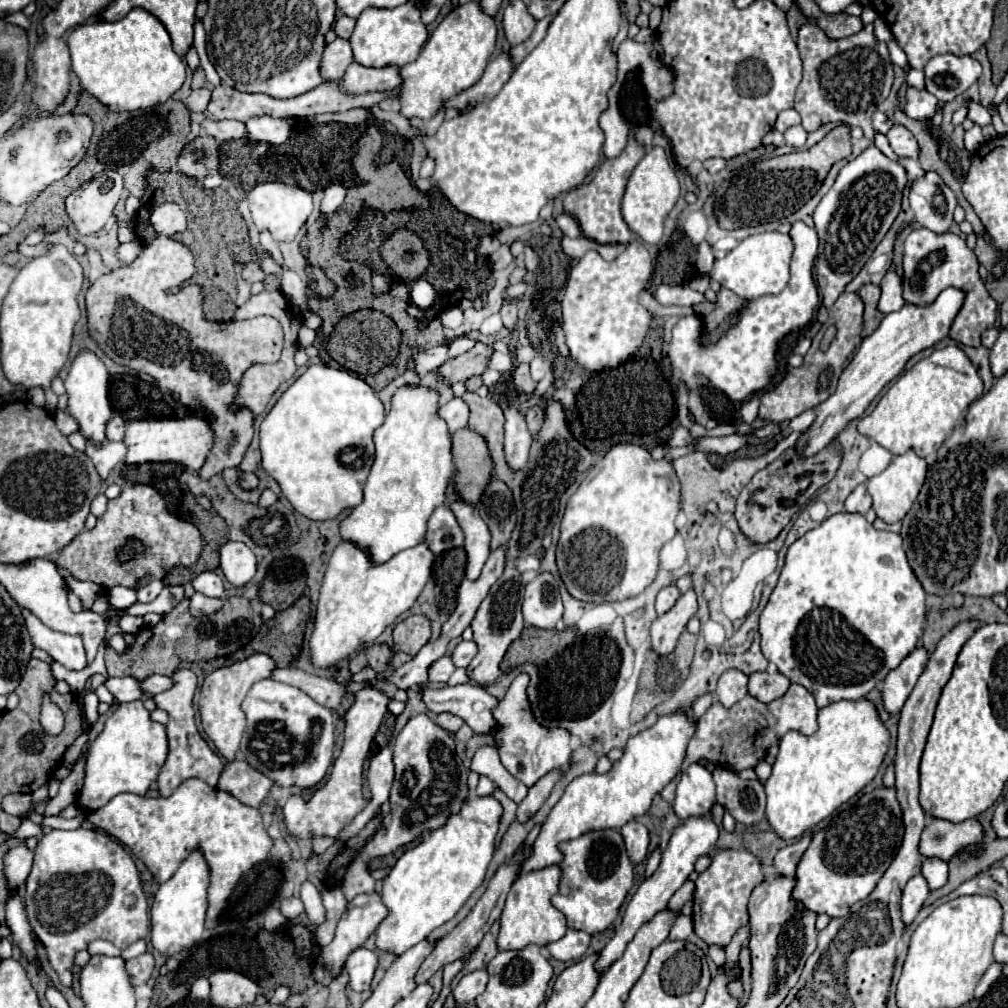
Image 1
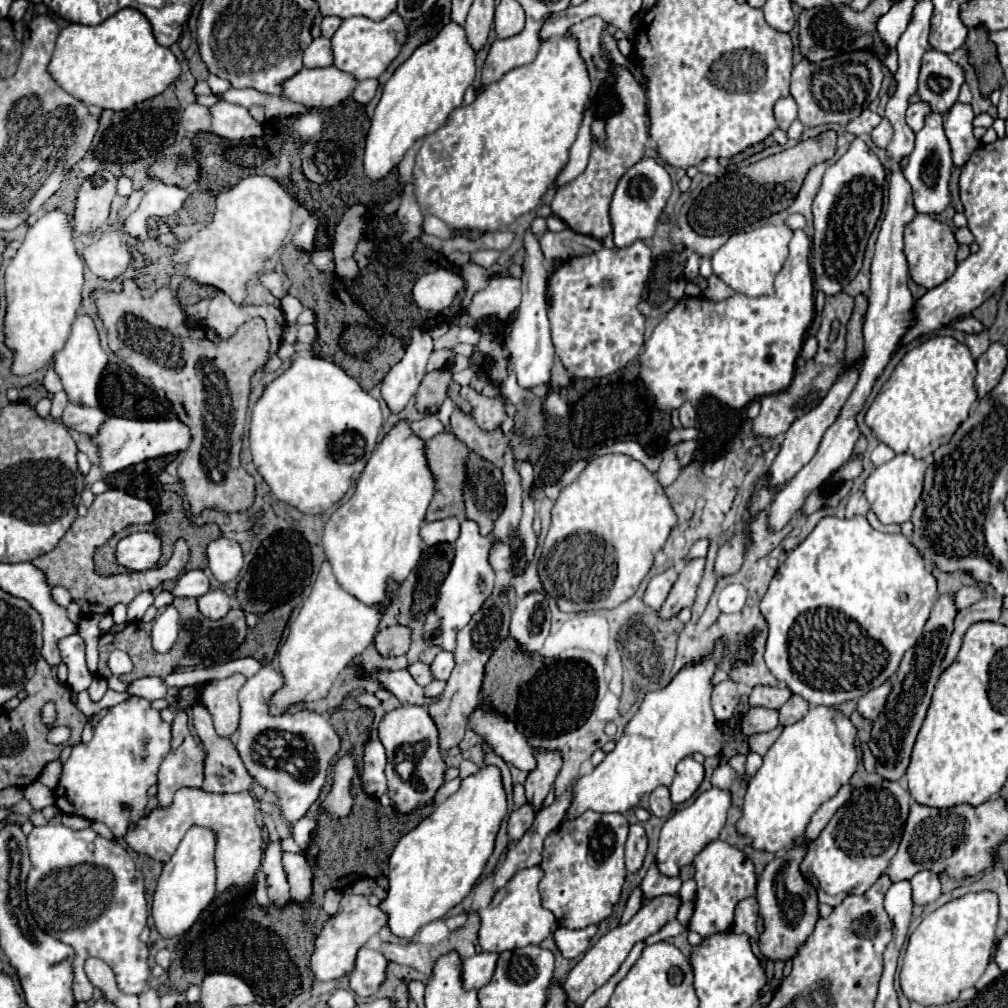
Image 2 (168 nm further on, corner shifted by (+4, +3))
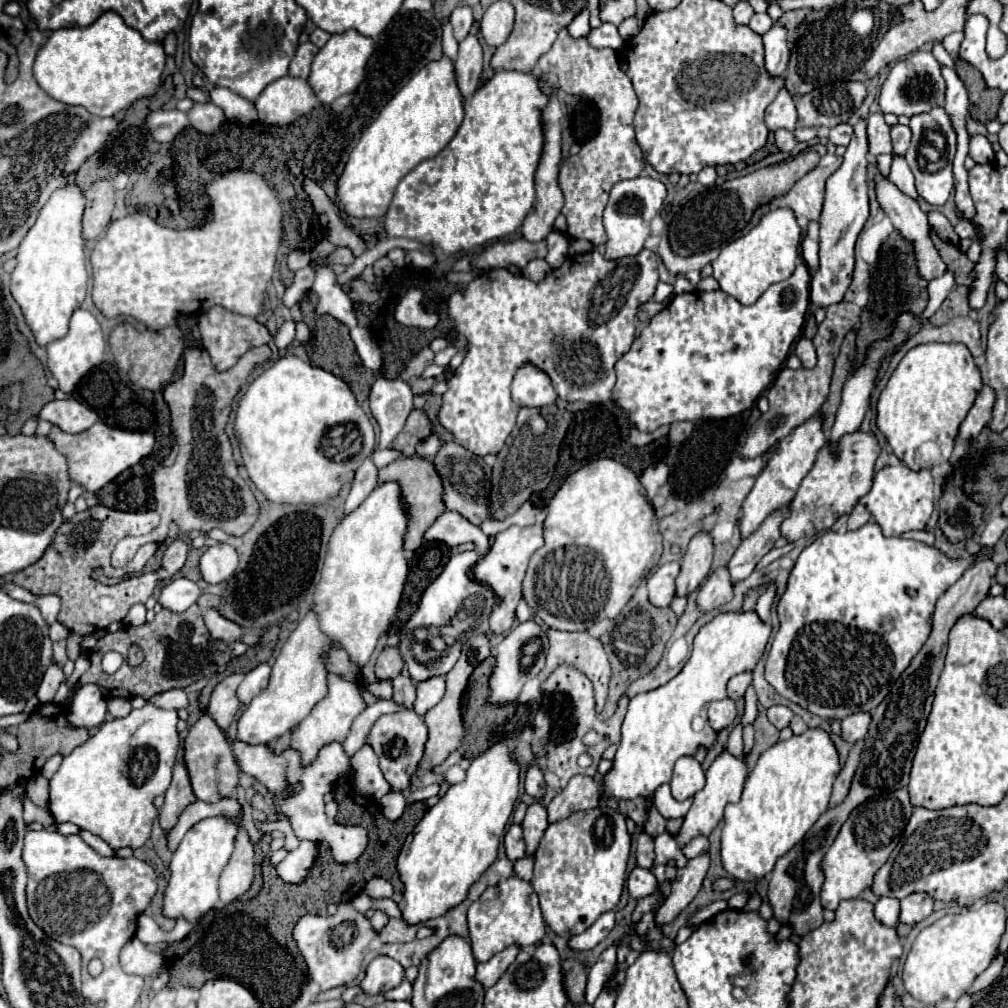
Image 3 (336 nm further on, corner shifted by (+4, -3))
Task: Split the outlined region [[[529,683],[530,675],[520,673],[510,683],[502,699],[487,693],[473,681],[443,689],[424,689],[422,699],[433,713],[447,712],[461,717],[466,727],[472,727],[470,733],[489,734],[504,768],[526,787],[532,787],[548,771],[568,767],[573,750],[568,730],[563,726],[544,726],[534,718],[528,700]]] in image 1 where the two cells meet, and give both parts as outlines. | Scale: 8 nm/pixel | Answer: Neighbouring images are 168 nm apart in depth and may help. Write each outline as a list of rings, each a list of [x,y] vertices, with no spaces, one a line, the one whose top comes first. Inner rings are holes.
[[[520,673],[510,683],[504,697],[497,701],[496,707],[492,708],[495,724],[489,732],[492,746],[496,748],[504,768],[526,787],[532,787],[552,769],[568,767],[573,755],[570,744],[571,734],[568,730],[563,726],[544,726],[534,718],[528,700],[529,683],[530,675],[526,673]]]
[[[473,681],[443,689],[424,689],[422,699],[433,713],[447,712],[461,717],[466,727],[472,727],[470,733],[489,734],[495,724],[492,708],[499,699]]]

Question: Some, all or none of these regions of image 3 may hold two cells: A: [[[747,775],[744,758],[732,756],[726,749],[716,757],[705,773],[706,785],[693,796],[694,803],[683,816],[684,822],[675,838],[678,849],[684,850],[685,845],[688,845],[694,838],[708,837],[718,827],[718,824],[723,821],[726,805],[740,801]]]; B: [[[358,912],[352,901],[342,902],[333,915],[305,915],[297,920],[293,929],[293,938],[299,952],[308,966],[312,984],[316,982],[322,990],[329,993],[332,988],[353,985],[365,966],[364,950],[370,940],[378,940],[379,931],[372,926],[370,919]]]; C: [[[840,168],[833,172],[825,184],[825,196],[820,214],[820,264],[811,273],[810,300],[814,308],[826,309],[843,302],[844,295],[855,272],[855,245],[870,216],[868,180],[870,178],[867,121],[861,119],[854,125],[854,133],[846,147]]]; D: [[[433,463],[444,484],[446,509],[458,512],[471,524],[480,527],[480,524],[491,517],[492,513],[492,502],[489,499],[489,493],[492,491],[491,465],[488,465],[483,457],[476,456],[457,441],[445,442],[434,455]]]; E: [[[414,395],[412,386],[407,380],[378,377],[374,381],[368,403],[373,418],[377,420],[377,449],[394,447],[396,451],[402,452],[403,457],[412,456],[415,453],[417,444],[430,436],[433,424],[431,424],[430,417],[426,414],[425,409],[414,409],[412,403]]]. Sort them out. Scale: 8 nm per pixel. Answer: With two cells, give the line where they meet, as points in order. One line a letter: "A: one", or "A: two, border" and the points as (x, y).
A: one
B: one
C: one
D: one
E: two, border (413, 409), (407, 415), (403, 427), (391, 442), (391, 446)

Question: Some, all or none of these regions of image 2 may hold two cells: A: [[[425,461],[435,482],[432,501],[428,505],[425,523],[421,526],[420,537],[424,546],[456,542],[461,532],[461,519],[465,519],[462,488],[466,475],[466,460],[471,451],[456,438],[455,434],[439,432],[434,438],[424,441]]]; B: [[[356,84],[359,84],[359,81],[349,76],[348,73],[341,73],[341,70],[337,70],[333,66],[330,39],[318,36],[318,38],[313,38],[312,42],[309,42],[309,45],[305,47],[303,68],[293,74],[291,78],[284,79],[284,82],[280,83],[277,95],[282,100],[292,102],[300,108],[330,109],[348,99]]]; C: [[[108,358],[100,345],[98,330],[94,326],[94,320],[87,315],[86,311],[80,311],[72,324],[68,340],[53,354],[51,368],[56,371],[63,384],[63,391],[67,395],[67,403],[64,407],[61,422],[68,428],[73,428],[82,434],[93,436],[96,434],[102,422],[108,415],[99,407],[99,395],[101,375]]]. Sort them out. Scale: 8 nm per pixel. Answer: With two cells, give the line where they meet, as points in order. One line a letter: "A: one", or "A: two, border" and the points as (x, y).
A: two, border (459, 520), (454, 516), (448, 516), (425, 522)
B: two, border (332, 65), (312, 68), (303, 67)
C: two, border (67, 401), (83, 405), (98, 407)

